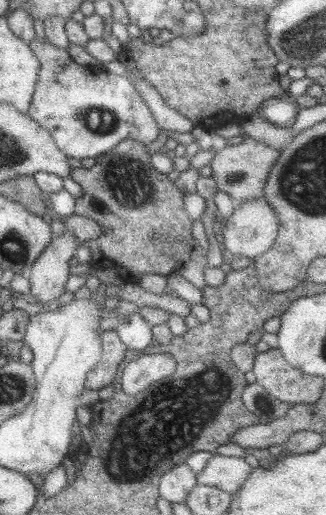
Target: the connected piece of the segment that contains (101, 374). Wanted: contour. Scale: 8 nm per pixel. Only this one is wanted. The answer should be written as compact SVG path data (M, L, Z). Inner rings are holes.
M116 330L102 331L102 357L88 372L86 388L98 391L113 383L118 370L123 367L123 359L130 357L130 347L126 345Z

